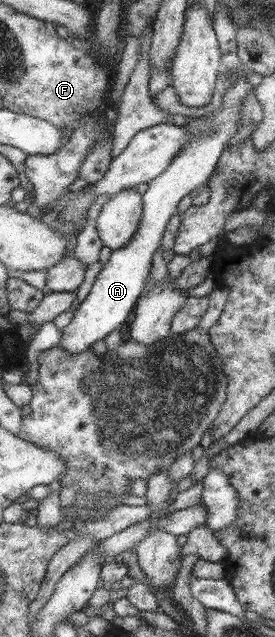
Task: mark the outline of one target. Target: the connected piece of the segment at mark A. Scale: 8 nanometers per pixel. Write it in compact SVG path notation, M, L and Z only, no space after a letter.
M244 66L226 70L226 73L231 74L235 82L233 87L227 89L223 97L223 109L218 113L208 111L197 118L187 117L188 123L184 124L184 127L190 130L190 142L183 150L180 150L173 162L164 169L163 174L148 183L149 188L142 194L143 214L135 237L131 239L127 247L113 251L109 262L97 276L89 296L75 310L70 323L61 330L62 335L58 347L67 350L69 354L75 356L75 354L87 352L87 349L91 350L92 344L97 340L121 328L145 290L145 283L153 262L152 257L161 246L163 231L178 211L177 204L191 190L206 184L210 176L214 174L228 140L239 130L238 120L242 113L240 112L242 98L253 93L255 88L245 81L245 75L249 71Z

